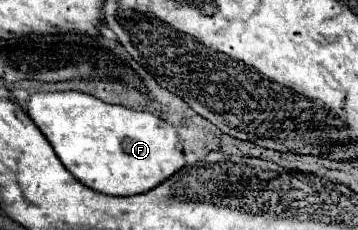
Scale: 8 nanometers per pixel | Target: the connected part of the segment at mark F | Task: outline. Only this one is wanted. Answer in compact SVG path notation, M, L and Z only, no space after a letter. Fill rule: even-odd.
M62 91L62 93L34 93L30 101L26 103L26 111L30 119L38 125L38 129L46 135L50 145L54 147L56 155L64 163L64 167L84 185L88 185L94 191L100 191L104 195L140 195L150 191L152 187L160 185L168 177L172 177L176 171L180 171L186 165L184 153L180 149L180 137L176 129L152 115L142 111L132 111L120 105L108 105L96 97L88 97L84 93L76 91Z

